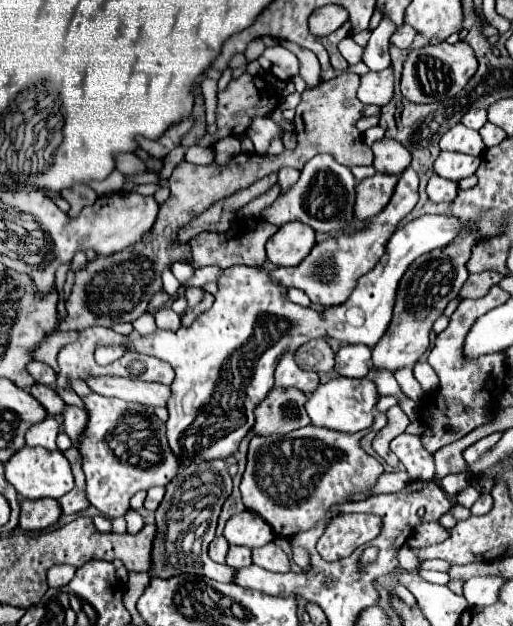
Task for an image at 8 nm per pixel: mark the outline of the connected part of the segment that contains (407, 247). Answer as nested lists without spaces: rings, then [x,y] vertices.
[[[421,215],[401,229],[393,233],[393,237],[387,243],[385,255],[377,263],[375,269],[371,269],[367,275],[363,275],[351,293],[349,301],[345,305],[325,309],[321,315],[309,307],[295,305],[287,299],[287,287],[271,279],[269,271],[257,269],[257,267],[245,267],[245,265],[233,265],[229,269],[223,269],[223,273],[217,279],[217,293],[211,309],[201,313],[191,327],[179,327],[177,331],[169,329],[155,329],[151,335],[139,335],[137,331],[131,331],[127,345],[97,345],[95,349],[95,361],[99,365],[107,365],[117,361],[125,355],[125,351],[137,351],[145,355],[153,355],[161,361],[167,361],[175,371],[175,381],[171,383],[171,397],[167,401],[169,419],[167,419],[167,441],[173,453],[177,453],[177,459],[181,461],[181,467],[201,461],[213,461],[213,459],[227,459],[233,455],[241,443],[241,439],[251,431],[255,423],[255,407],[267,397],[267,393],[275,385],[275,367],[277,361],[287,353],[299,349],[303,343],[315,337],[333,337],[343,343],[363,343],[367,347],[377,345],[377,341],[383,337],[391,323],[393,307],[395,307],[395,295],[399,281],[407,267],[421,255],[449,245],[453,237],[461,231],[461,221],[447,215]]]

